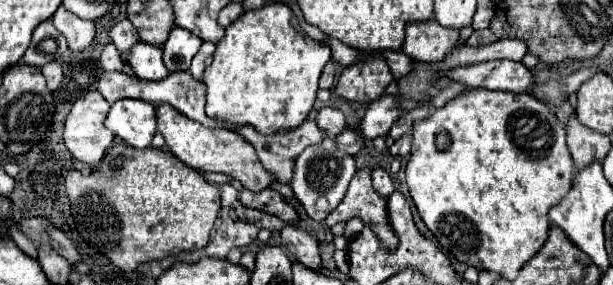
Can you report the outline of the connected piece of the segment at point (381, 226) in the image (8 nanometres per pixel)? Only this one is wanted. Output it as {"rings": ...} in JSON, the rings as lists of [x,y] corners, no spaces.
{"rings":[[[370,168],[360,170],[360,172],[354,174],[344,200],[326,218],[326,224],[328,226],[334,226],[336,222],[342,222],[342,220],[350,220],[354,216],[360,216],[364,222],[374,224],[376,234],[380,236],[380,240],[386,246],[394,248],[396,246],[396,236],[388,228],[388,220],[386,220],[386,214],[384,214],[384,198],[380,198],[374,192],[370,174],[372,174]]]}

